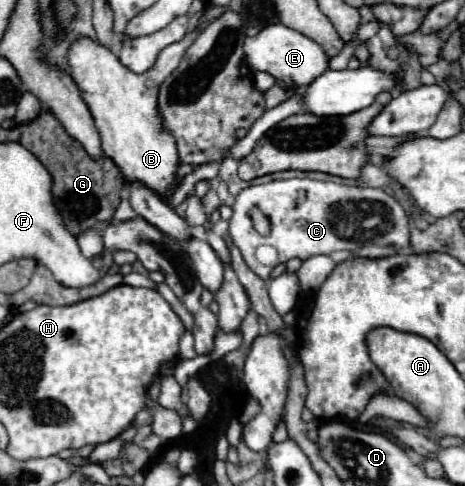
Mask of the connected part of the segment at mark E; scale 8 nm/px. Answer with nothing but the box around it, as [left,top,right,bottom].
[244,24,330,86]

